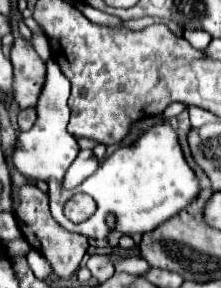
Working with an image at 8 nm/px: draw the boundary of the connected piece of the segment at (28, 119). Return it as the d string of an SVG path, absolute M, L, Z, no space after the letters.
M21 109L21 113L17 115L17 119L19 119L19 129L21 131L27 131L27 129L31 129L31 125L35 123L35 117L37 117L37 113L35 113L35 109Z

